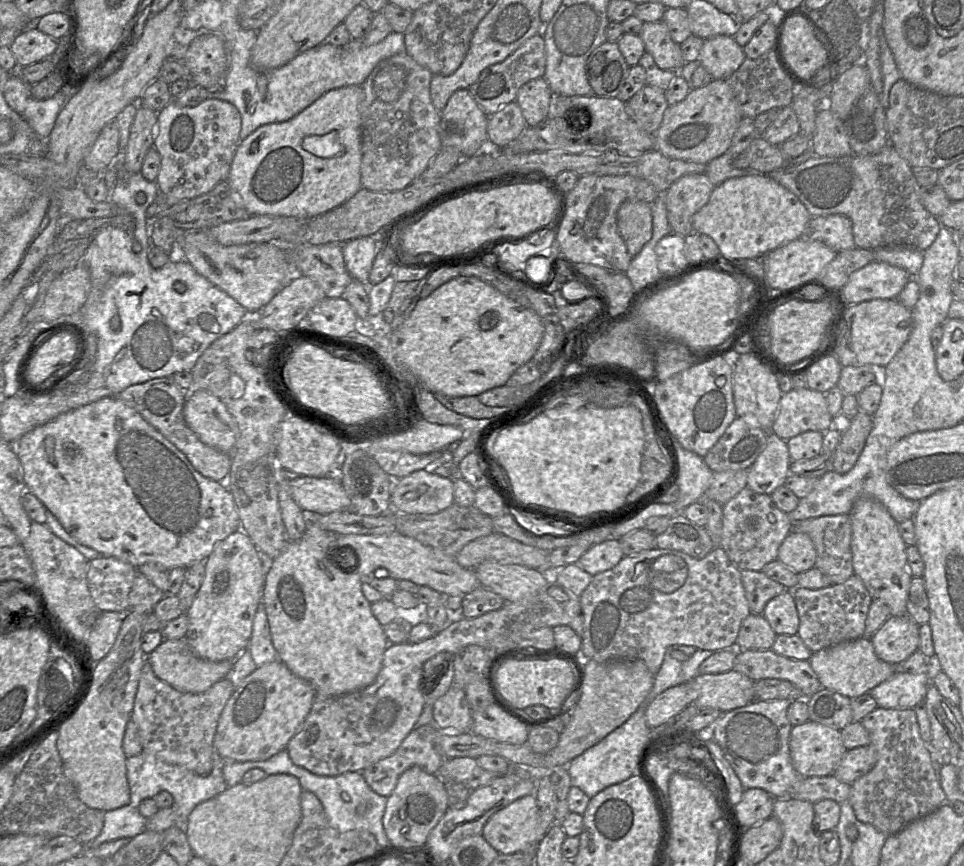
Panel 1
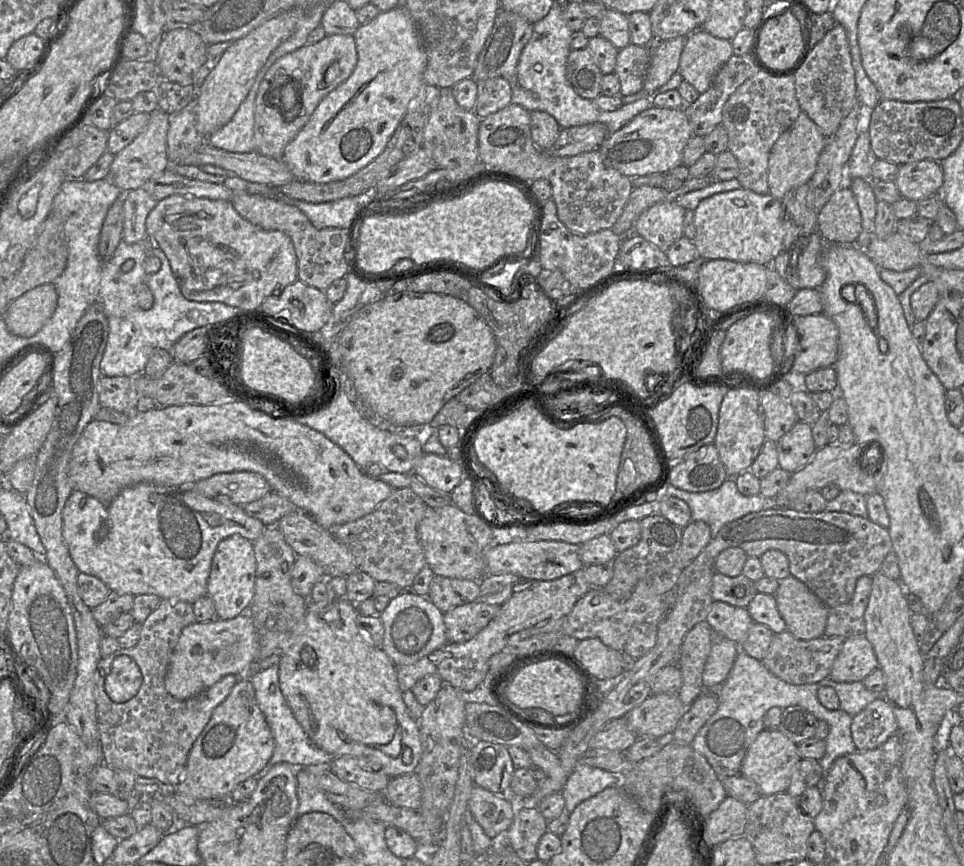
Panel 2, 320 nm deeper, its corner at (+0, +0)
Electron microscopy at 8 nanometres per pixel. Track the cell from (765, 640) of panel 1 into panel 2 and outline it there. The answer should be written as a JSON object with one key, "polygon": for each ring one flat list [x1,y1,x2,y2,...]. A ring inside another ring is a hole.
{"polygon":[[713,601,706,620,715,635,732,640,737,645,748,636,753,620,747,608,732,606,721,601]]}

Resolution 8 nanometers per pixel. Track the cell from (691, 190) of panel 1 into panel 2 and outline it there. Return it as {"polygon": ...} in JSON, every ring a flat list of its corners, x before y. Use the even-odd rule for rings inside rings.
{"polygon":[[675,201,656,203,637,218,633,233,636,233,658,247,663,252,683,234,686,208]]}

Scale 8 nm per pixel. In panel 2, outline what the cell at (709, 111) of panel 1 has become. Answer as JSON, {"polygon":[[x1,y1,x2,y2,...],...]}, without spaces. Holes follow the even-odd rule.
{"polygon":[[652,105,620,130,608,134,599,151,606,166,629,178,636,178,666,172,683,164,683,150,692,135,683,107,672,109]]}

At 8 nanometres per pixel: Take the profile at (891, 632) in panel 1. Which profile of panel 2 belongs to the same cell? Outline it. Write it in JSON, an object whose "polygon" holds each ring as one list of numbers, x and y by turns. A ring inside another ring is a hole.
{"polygon":[[865,635,845,638,829,677,836,682,862,682,878,665,874,648]]}

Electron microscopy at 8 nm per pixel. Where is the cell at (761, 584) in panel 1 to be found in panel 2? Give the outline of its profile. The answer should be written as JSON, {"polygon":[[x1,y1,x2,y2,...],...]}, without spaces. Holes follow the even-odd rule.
{"polygon":[[716,571,713,574,711,596,714,601,747,608,756,593,758,592,754,582,743,574,735,577,728,577]]}

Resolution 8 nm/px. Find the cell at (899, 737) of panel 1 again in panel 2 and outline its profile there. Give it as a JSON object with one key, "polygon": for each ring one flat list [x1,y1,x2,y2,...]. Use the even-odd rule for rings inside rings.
{"polygon":[[884,696,869,703,851,722,852,740,859,751,881,746,897,731,895,714]]}

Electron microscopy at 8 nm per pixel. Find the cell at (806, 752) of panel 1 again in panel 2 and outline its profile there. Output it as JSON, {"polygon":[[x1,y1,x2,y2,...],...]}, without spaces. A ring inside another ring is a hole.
{"polygon":[[765,728,748,748,740,774,757,784,761,796,785,792,801,759,797,745,792,740,778,729]]}

